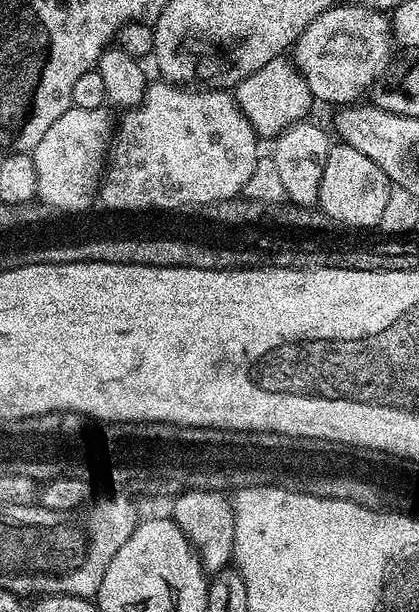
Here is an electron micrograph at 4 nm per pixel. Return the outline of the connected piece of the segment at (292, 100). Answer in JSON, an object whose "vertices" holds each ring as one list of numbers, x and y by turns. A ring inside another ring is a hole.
{"vertices":[[276,56,262,70,254,70,238,85,235,85,234,95,240,104,242,114,256,131,257,137,275,138,285,132,290,125,298,123,309,115,308,111,314,107,310,94,310,86,306,86,306,78,297,70,291,59]]}

